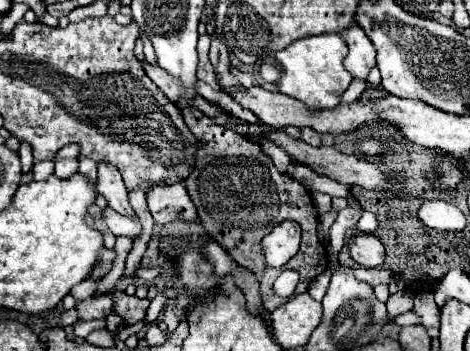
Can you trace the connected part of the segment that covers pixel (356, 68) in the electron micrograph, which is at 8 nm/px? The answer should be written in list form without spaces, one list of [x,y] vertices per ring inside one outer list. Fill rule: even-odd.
[[[353,24],[343,38],[349,46],[349,54],[343,60],[345,68],[351,72],[353,78],[367,80],[369,70],[375,66],[375,48],[371,40],[365,36],[365,32],[357,24]]]

